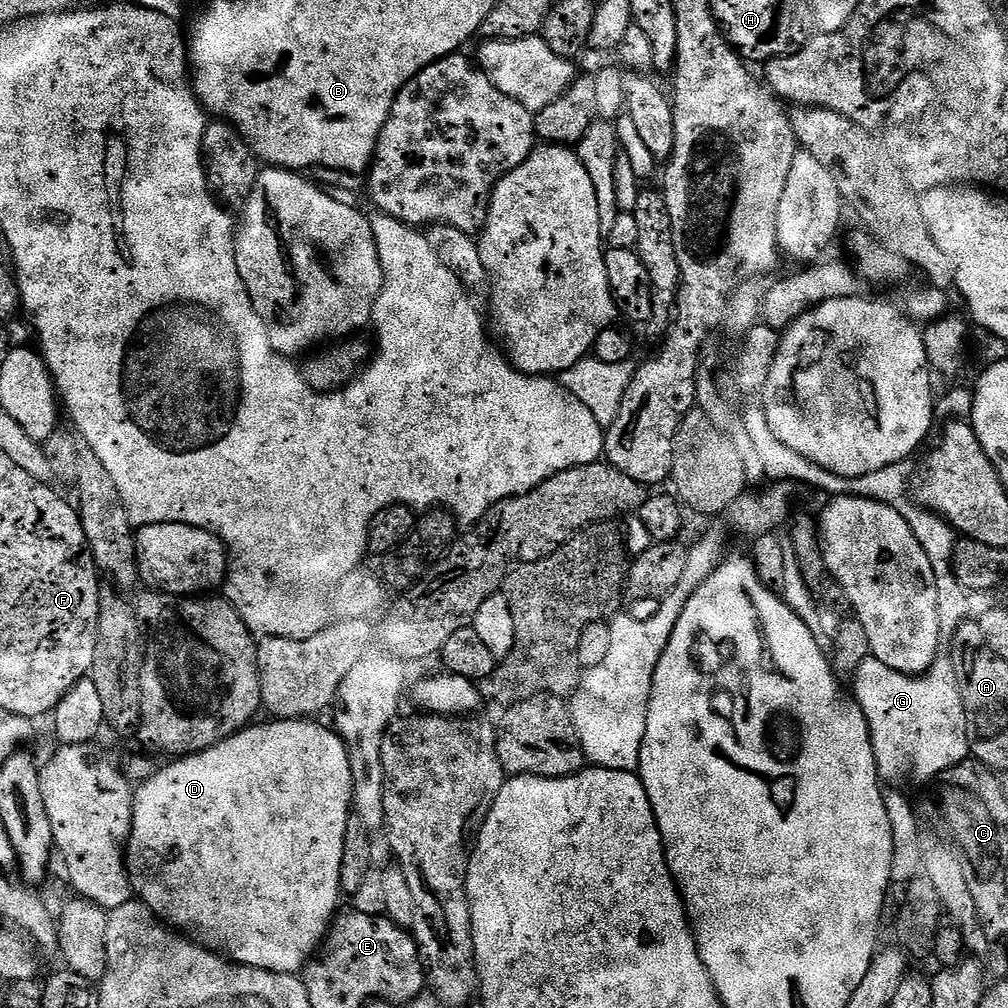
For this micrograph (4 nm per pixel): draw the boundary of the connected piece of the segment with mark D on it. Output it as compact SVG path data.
M305 718L305 719L303 719L303 720L278 720L278 719L273 719L273 720L272 720L272 721L271 721L271 722L268 722L268 723L272 723L272 724L260 724L260 723L261 723L261 722L256 722L256 723L253 723L253 724L252 724L252 725L251 725L251 726L249 726L249 727L246 727L246 728L244 728L244 729L243 729L243 730L242 730L242 731L241 731L241 732L235 732L235 734L234 734L234 735L233 735L233 736L228 736L228 737L226 737L226 738L225 738L225 740L221 740L221 741L220 741L220 743L218 743L218 744L216 744L216 745L214 745L214 746L213 746L213 748L208 748L208 749L207 749L207 750L206 750L206 751L204 751L204 752L194 752L194 753L192 753L192 755L191 755L191 756L186 756L186 757L183 757L183 758L176 758L176 759L173 759L173 760L172 760L172 761L171 761L171 762L168 762L168 765L166 765L166 766L165 766L165 768L164 768L164 765L163 765L163 767L161 767L161 768L160 768L160 769L159 769L159 770L157 770L157 771L156 771L156 772L155 772L155 774L154 774L154 775L152 775L152 776L151 776L151 777L150 777L150 779L149 779L149 780L145 780L145 781L143 781L143 783L141 783L141 784L140 784L140 785L139 785L139 787L137 787L137 788L136 788L136 789L135 789L135 792L134 792L134 795L133 795L133 822L132 822L132 831L131 831L131 832L130 832L130 834L129 834L129 836L128 836L128 841L127 841L127 845L126 845L126 865L127 865L127 875L128 875L128 877L129 877L129 879L130 879L130 880L131 880L131 881L132 881L132 891L133 891L133 893L135 893L135 895L136 895L136 896L137 896L137 897L138 897L138 899L139 899L139 901L140 901L140 903L142 903L142 904L145 904L145 906L147 906L147 907L148 907L148 908L149 908L149 910L150 910L150 911L151 911L151 912L152 912L152 915L153 915L153 916L155 916L155 917L156 917L156 919L157 919L157 920L159 920L159 921L161 921L161 922L163 922L163 923L164 923L164 924L165 924L165 925L168 925L168 926L171 926L171 927L172 927L172 928L173 928L173 929L176 929L176 930L179 930L179 931L180 931L180 932L181 932L181 933L183 933L183 935L185 935L185 936L187 936L187 937L189 937L189 938L191 938L191 939L192 939L192 940L193 940L193 941L195 941L195 943L197 943L197 944L199 944L199 945L200 945L200 947L202 947L202 948L207 948L207 949L208 949L208 951L209 951L209 952L215 952L215 953L217 953L217 954L219 954L219 955L221 955L221 956L223 956L223 957L225 957L225 958L227 958L227 959L229 959L229 960L231 960L231 961L233 961L233 962L235 962L235 963L237 963L237 964L244 964L244 965L245 965L245 966L246 966L246 967L247 967L247 968L261 968L261 969L262 969L262 970L266 970L266 971L267 971L267 972L274 972L274 973L277 973L277 974L296 974L296 973L299 973L299 972L300 972L300 971L301 971L301 969L303 969L303 968L304 968L304 967L305 967L305 965L307 965L307 963L308 963L308 961L309 961L309 960L311 960L311 959L312 959L312 957L313 957L313 955L314 955L314 953L315 953L315 952L316 952L316 951L317 951L317 949L319 949L319 947L320 947L320 945L321 945L321 943L322 943L322 941L323 941L323 939L324 939L324 937L325 937L325 936L327 936L327 934L328 934L328 929L329 929L329 927L330 927L330 925L331 925L331 923L332 923L332 921L333 921L333 919L334 919L334 917L335 917L335 916L336 916L336 915L337 915L337 912L338 912L338 907L337 907L337 908L336 908L336 903L338 903L338 902L339 902L339 900L340 900L340 899L342 899L342 893L341 893L341 890L340 890L340 871L341 871L341 870L342 870L342 858L343 858L343 857L344 857L344 835L345 835L345 834L346 834L346 826L347 826L347 825L348 825L348 817L349 817L349 815L350 815L350 813L351 813L351 812L352 812L352 775L351 775L351 774L350 774L350 760L349 760L349 758L348 758L348 747L347 747L347 746L345 746L345 744L344 744L344 743L343 743L343 742L342 742L342 738L341 738L341 737L340 737L340 735L339 735L339 734L338 734L338 733L336 733L336 731L335 731L335 730L333 730L333 729L332 729L332 728L331 728L331 727L328 727L328 728L323 728L323 726L322 726L322 725L320 725L320 724L316 724L316 723L320 723L320 722L313 722L313 721L312 721L312 720L311 720L311 719L308 719L308 718Z

